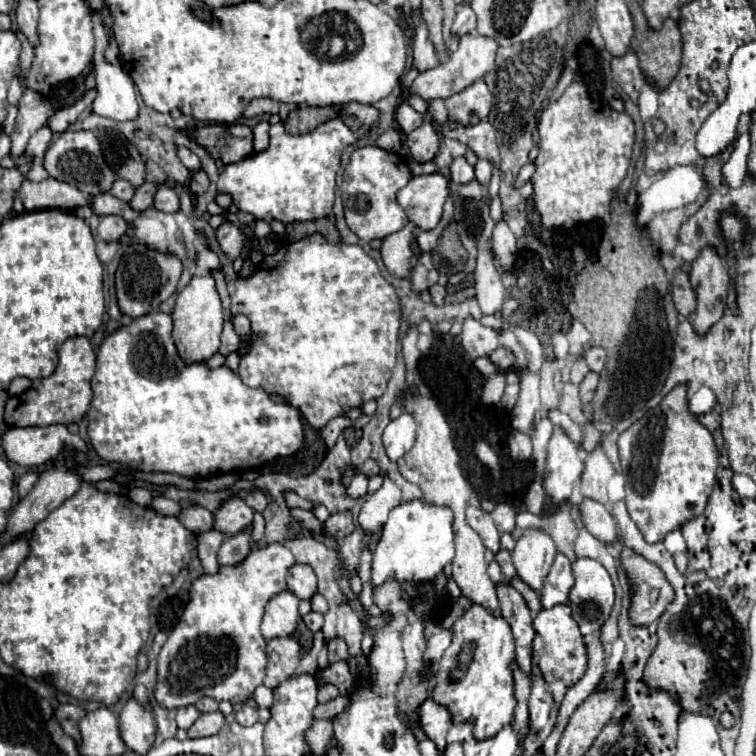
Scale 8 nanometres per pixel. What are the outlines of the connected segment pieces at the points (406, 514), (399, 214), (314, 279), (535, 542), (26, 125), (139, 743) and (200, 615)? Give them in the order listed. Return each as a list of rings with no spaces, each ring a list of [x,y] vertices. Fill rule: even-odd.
[[[412,499],[396,505],[390,511],[388,521],[382,529],[382,539],[374,551],[372,563],[372,585],[382,585],[390,575],[396,575],[398,581],[406,583],[408,595],[414,595],[412,583],[434,579],[456,553],[454,547],[454,513],[446,505],[432,505],[424,499]]]
[[[374,145],[354,149],[350,155],[350,163],[344,169],[342,183],[342,203],[350,231],[354,231],[362,241],[384,239],[386,235],[400,231],[408,223],[408,217],[396,203],[396,193],[404,185],[408,185],[410,179],[412,173],[404,157],[400,157],[398,153],[384,151]]]
[[[314,233],[310,237],[304,237],[296,243],[290,245],[280,245],[280,249],[276,251],[276,255],[272,257],[264,257],[260,271],[256,271],[250,277],[244,279],[236,279],[228,283],[228,291],[232,297],[232,313],[242,313],[250,319],[252,323],[252,335],[250,335],[250,349],[248,353],[240,359],[240,377],[248,387],[262,387],[268,393],[276,393],[280,397],[284,397],[292,407],[296,407],[306,421],[316,427],[322,429],[328,425],[330,419],[334,417],[342,417],[346,415],[350,409],[364,405],[370,399],[380,397],[380,393],[384,393],[390,373],[394,369],[396,363],[396,351],[398,351],[398,335],[400,335],[400,323],[402,323],[402,307],[400,307],[400,299],[396,295],[396,289],[382,277],[378,265],[374,263],[372,257],[368,257],[360,245],[346,245],[346,243],[328,243],[320,233]]]
[[[528,527],[516,541],[516,547],[512,551],[518,577],[536,591],[542,589],[542,581],[548,575],[554,557],[556,557],[554,539],[546,531],[536,527]]]
[[[24,89],[24,95],[18,103],[16,125],[10,135],[10,139],[12,139],[10,157],[12,159],[16,159],[24,153],[30,135],[36,133],[40,127],[44,127],[52,113],[54,113],[54,107],[50,105],[50,101],[42,99],[38,93],[34,93],[30,89]]]
[[[134,697],[128,699],[124,709],[120,711],[120,735],[128,749],[138,755],[146,755],[156,739],[156,719],[152,705],[138,703]]]
[[[268,543],[264,547],[256,547],[248,553],[248,557],[240,565],[220,567],[214,575],[200,575],[190,589],[190,601],[182,613],[182,619],[172,629],[168,641],[164,643],[158,655],[158,687],[156,699],[160,705],[168,709],[178,709],[184,705],[192,705],[200,697],[212,697],[216,701],[246,703],[252,699],[258,685],[264,681],[266,673],[266,639],[260,633],[260,621],[264,615],[264,607],[272,595],[286,589],[286,573],[296,563],[290,549],[280,543]]]

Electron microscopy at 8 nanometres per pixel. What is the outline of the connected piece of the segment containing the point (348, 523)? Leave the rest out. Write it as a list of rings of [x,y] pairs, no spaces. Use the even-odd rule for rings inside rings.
[[[342,511],[342,513],[330,515],[330,519],[324,525],[326,525],[326,535],[330,535],[334,539],[336,537],[346,537],[356,529],[352,511]]]

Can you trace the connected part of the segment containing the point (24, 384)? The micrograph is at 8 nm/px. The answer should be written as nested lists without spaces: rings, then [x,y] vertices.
[[[18,377],[18,379],[14,379],[14,381],[10,383],[10,387],[8,387],[8,395],[10,395],[10,397],[20,395],[20,393],[28,391],[28,389],[30,389],[30,385],[32,385],[32,381],[30,381],[30,379],[26,379],[26,377]]]

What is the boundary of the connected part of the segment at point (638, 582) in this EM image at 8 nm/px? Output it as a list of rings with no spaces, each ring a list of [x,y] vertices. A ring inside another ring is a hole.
[[[624,547],[622,551],[622,567],[628,573],[628,579],[632,583],[634,589],[634,597],[632,597],[632,607],[630,607],[630,619],[634,625],[650,625],[652,621],[656,621],[660,617],[660,613],[664,613],[664,609],[674,601],[674,589],[670,587],[670,583],[666,581],[664,573],[650,561],[646,561],[640,555],[634,555],[630,549]]]

